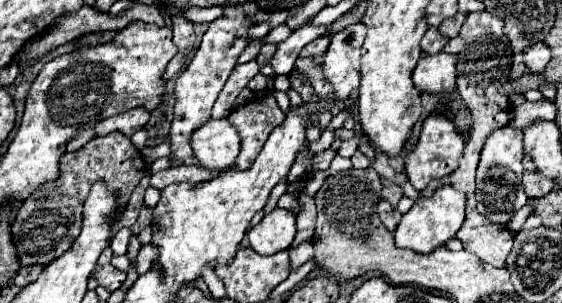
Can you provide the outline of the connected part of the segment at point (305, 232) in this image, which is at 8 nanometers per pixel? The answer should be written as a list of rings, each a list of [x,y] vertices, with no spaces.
[[[303,192],[298,196],[301,211],[296,215],[296,235],[291,248],[297,248],[301,242],[307,242],[314,236],[317,220],[317,209],[314,198],[307,198]]]

